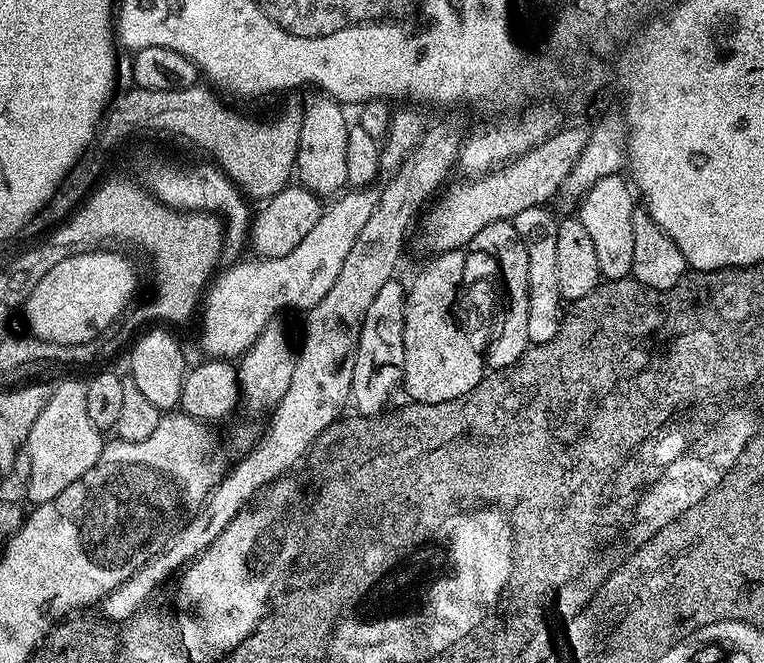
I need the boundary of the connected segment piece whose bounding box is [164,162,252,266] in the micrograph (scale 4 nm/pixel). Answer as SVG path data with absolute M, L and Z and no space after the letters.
M207 163L188 167L184 164L178 165L174 169L178 182L172 180L168 184L170 190L164 190L164 201L168 208L176 211L209 212L219 216L224 226L223 246L220 251L221 263L226 266L237 264L243 259L251 239L252 210L249 210L249 201L237 185L215 163Z

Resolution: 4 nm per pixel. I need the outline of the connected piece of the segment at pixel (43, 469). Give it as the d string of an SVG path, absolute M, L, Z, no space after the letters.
M83 379L64 380L60 385L57 383L50 394L50 402L46 402L34 426L30 426L26 445L30 458L26 491L33 505L45 504L58 498L58 494L62 494L70 482L78 482L82 474L86 474L86 470L98 462L98 454L104 449L106 440L100 437L103 436L101 429L90 422L90 413L86 410L87 389Z

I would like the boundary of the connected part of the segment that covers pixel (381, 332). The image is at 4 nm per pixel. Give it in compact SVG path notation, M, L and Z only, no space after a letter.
M394 278L378 290L362 330L358 334L358 346L354 358L354 378L352 379L351 407L356 407L361 417L375 418L389 407L388 399L401 387L404 378L404 311L406 310L405 285Z

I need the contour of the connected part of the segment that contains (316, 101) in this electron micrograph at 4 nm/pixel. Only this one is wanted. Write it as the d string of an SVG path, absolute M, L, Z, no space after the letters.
M316 94L316 97L308 105L305 103L302 108L304 122L300 149L296 159L298 180L300 176L299 183L321 198L335 197L348 184L346 138L350 120L344 117L343 110L345 111L337 101L327 94Z

